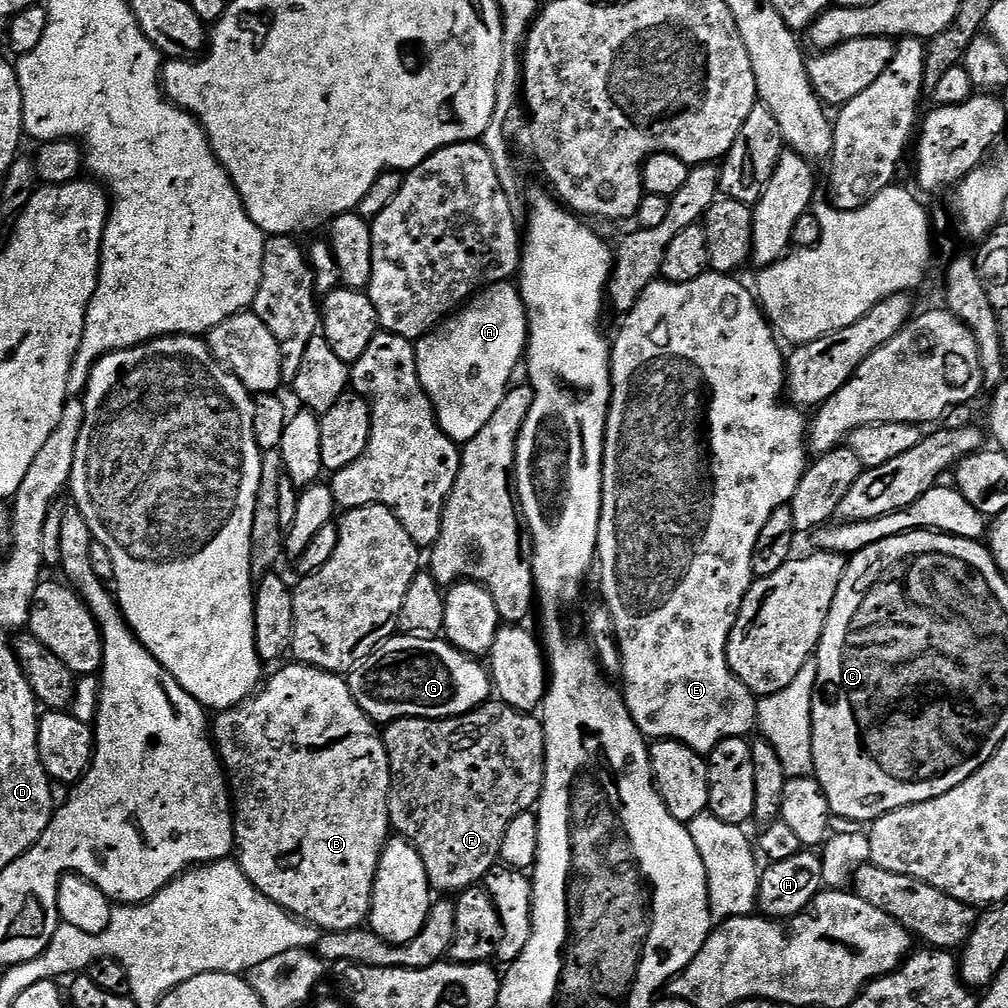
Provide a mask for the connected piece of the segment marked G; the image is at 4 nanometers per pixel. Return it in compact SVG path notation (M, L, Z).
M397 634L361 660L347 677L354 702L377 725L417 716L423 720L445 720L473 712L493 695L492 678L479 659L459 652L444 638Z

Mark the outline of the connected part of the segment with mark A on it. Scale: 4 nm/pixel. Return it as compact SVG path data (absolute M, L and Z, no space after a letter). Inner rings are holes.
M512 280L489 284L476 293L459 310L452 313L442 324L415 341L418 378L425 394L430 398L436 420L449 438L457 442L467 442L490 422L490 414L498 410L502 398L513 383L516 363L521 363L528 342L528 311L519 287Z

